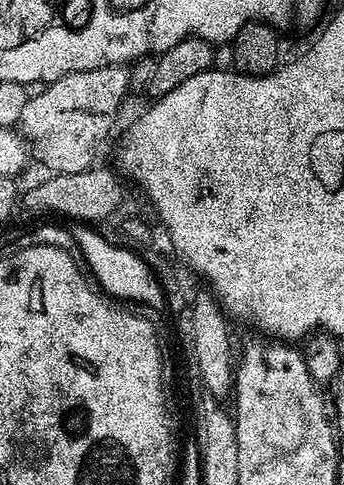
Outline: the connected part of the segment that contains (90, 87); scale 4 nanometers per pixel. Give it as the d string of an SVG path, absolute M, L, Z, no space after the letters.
M113 64L96 70L73 72L59 80L51 80L43 95L29 100L24 106L24 114L20 114L17 127L32 145L33 159L35 156L42 164L51 163L49 171L54 174L85 172L87 161L54 160L54 148L58 152L65 148L94 148L109 134L110 119L117 114L130 88L130 70L129 67Z

